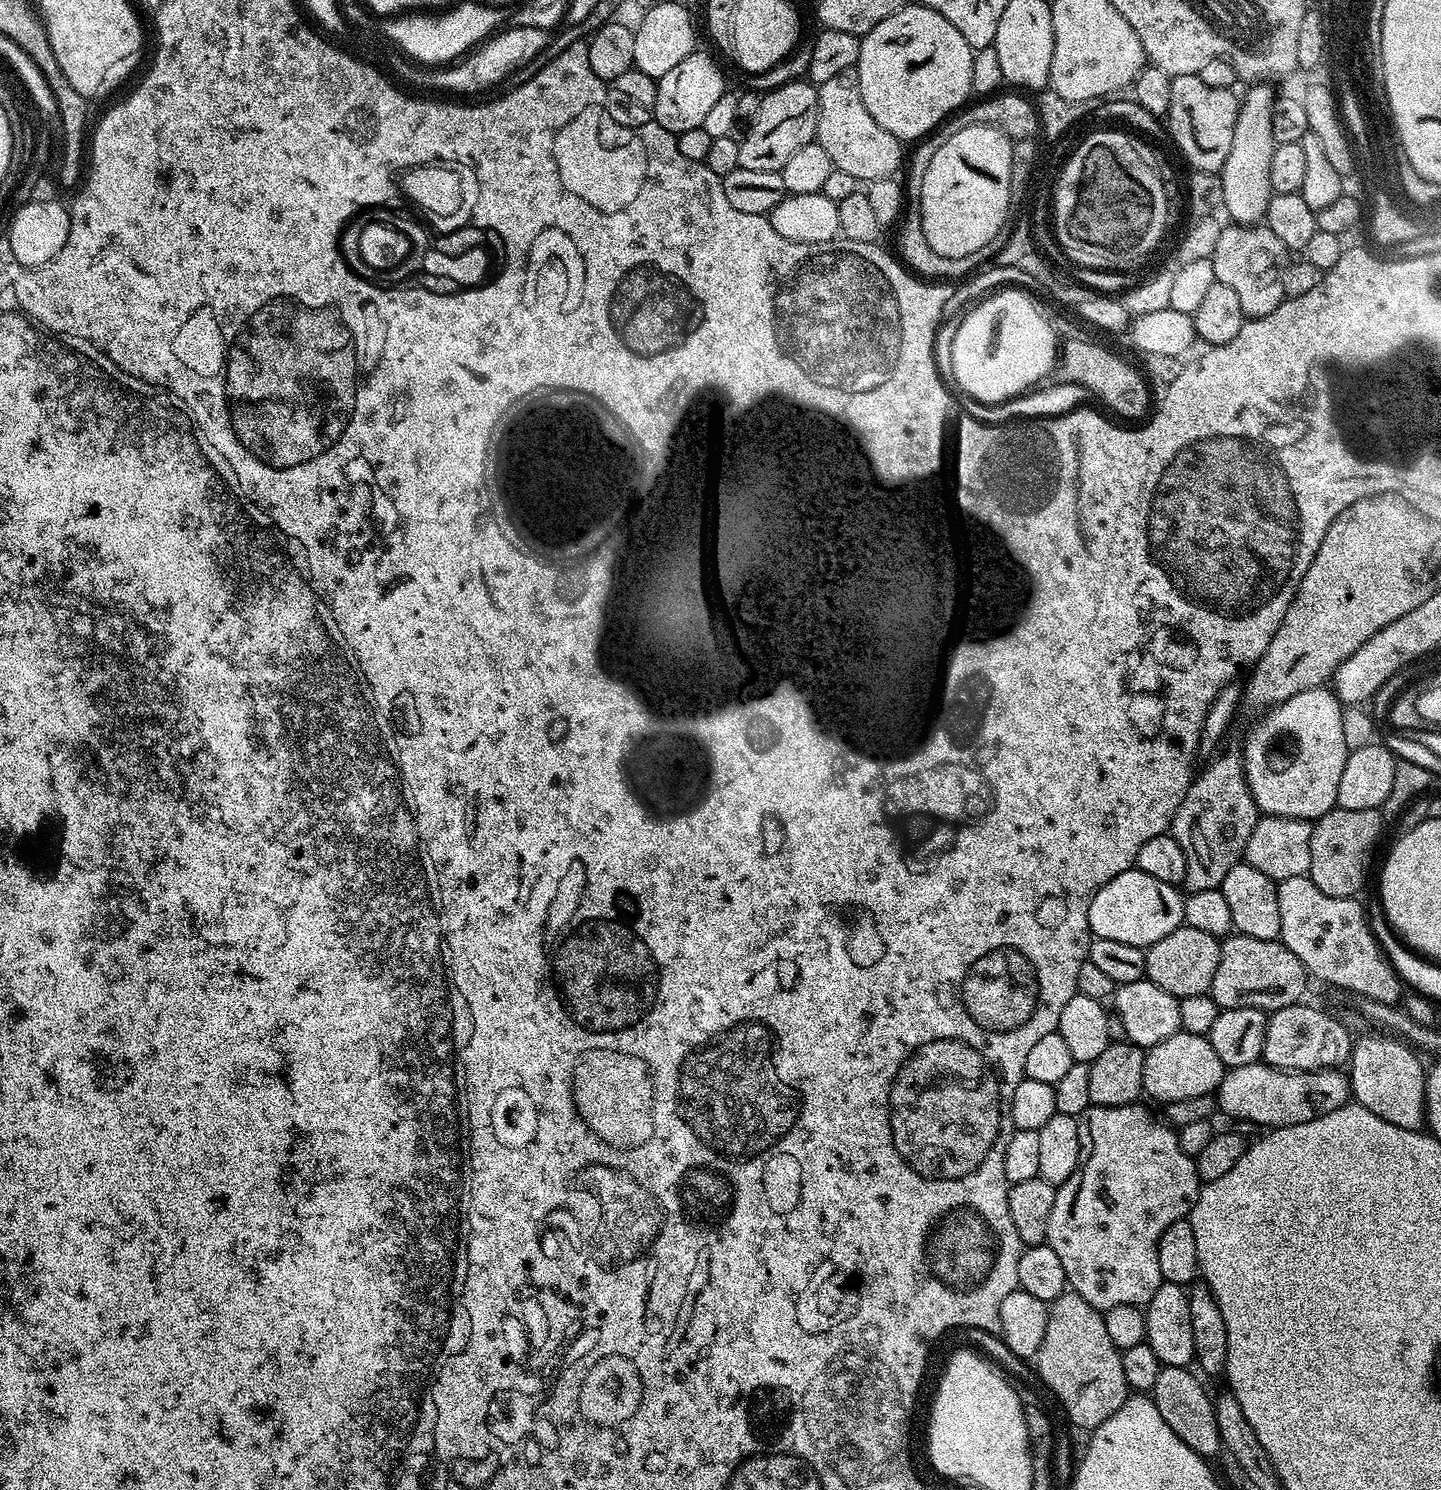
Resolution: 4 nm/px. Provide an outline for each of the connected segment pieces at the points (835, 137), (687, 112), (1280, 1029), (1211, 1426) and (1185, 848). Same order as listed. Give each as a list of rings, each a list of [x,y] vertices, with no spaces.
[[[855,68],[842,70],[838,78],[830,78],[830,82],[819,85],[818,91],[815,143],[820,144],[826,154],[830,154],[832,167],[846,170],[846,174],[854,174],[857,182],[895,177],[899,168],[901,171],[906,152],[900,149],[903,147],[898,137],[890,134],[890,130],[882,130],[882,126],[870,118],[870,110],[866,110],[866,102],[862,102],[860,79]]]
[[[703,50],[691,52],[682,58],[682,62],[678,62],[678,66],[674,66],[674,70],[669,70],[656,80],[655,123],[673,134],[703,128],[706,113],[718,103],[725,90],[723,70]]]
[[[1297,1002],[1271,1013],[1266,1026],[1263,1063],[1291,1072],[1317,1072],[1323,1068],[1339,1069],[1349,1063],[1354,1036],[1340,1020],[1320,1008]]]
[[[1163,1365],[1150,1395],[1170,1430],[1200,1456],[1213,1458],[1221,1452],[1223,1444],[1217,1430],[1215,1403],[1199,1379],[1201,1377],[1189,1367]]]
[[[1239,751],[1224,752],[1216,756],[1202,772],[1195,773],[1192,784],[1186,790],[1186,798],[1178,806],[1172,819],[1170,834],[1182,846],[1182,854],[1186,854],[1186,878],[1183,887],[1188,892],[1198,890],[1214,890],[1219,888],[1222,878],[1234,870],[1236,864],[1244,859],[1246,842],[1250,842],[1250,834],[1261,818],[1260,807],[1250,794],[1250,786],[1244,773],[1244,757]]]

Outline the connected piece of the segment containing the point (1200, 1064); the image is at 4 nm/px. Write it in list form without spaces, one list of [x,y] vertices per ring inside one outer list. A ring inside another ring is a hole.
[[[1178,1031],[1170,1034],[1166,1042],[1158,1042],[1144,1053],[1142,1066],[1143,1095],[1153,1096],[1161,1105],[1182,1102],[1182,1098],[1211,1096],[1219,1088],[1225,1074],[1222,1058],[1214,1051],[1207,1036]]]

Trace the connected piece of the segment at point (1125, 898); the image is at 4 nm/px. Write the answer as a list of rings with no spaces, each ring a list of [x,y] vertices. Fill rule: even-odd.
[[[1133,866],[1106,882],[1094,894],[1088,911],[1088,927],[1096,938],[1114,938],[1114,942],[1130,942],[1130,946],[1147,949],[1148,945],[1166,938],[1184,924],[1184,896],[1175,884],[1158,882],[1150,874]]]

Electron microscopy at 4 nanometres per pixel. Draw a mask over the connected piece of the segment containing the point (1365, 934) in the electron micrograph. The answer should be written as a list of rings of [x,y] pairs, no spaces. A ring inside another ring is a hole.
[[[1308,876],[1286,878],[1277,883],[1276,889],[1278,914],[1282,917],[1279,941],[1292,951],[1298,962],[1302,962],[1302,966],[1313,981],[1321,980],[1332,988],[1353,992],[1356,998],[1395,1005],[1401,1003],[1401,997],[1406,992],[1405,985],[1380,948],[1376,935],[1370,930],[1365,909],[1363,907],[1360,909],[1355,899],[1330,898],[1330,894],[1322,894],[1322,890],[1318,890],[1318,886],[1314,886],[1314,882]]]

